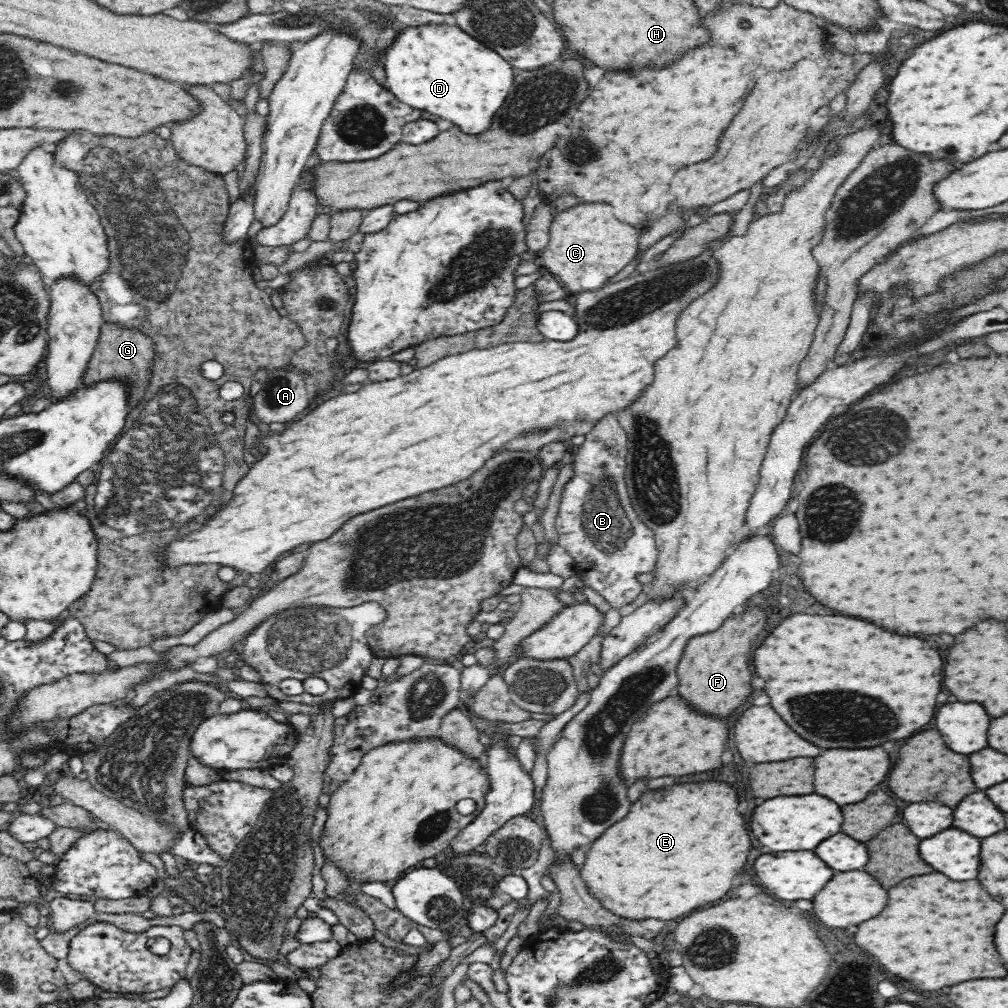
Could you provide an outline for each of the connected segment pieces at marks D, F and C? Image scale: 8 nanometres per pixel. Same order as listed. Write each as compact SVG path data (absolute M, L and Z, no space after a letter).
M425 25L419 27L406 27L402 30L398 39L392 43L392 46L386 50L384 69L386 73L385 86L389 91L399 100L411 106L413 109L422 110L426 115L431 114L432 116L438 116L442 120L448 120L452 122L456 128L460 128L464 134L470 134L470 136L476 136L476 134L482 134L482 132L488 132L492 128L492 122L494 122L494 116L496 112L500 110L500 106L504 104L507 99L509 90L512 88L512 82L514 78L514 72L509 62L506 62L502 55L490 50L487 46L476 41L466 32L462 32L460 28L452 25Z
M748 606L738 616L728 618L718 630L690 637L684 649L684 654L678 664L678 692L690 700L696 708L710 714L726 716L730 710L740 706L744 698L752 692L752 670L750 664L750 650L752 642L768 624L766 610L758 606Z
M584 202L562 212L554 212L549 228L548 244L538 254L544 258L544 268L557 277L559 283L570 294L594 291L604 287L612 276L616 276L637 254L638 232L634 226L616 220L612 206L604 202Z

